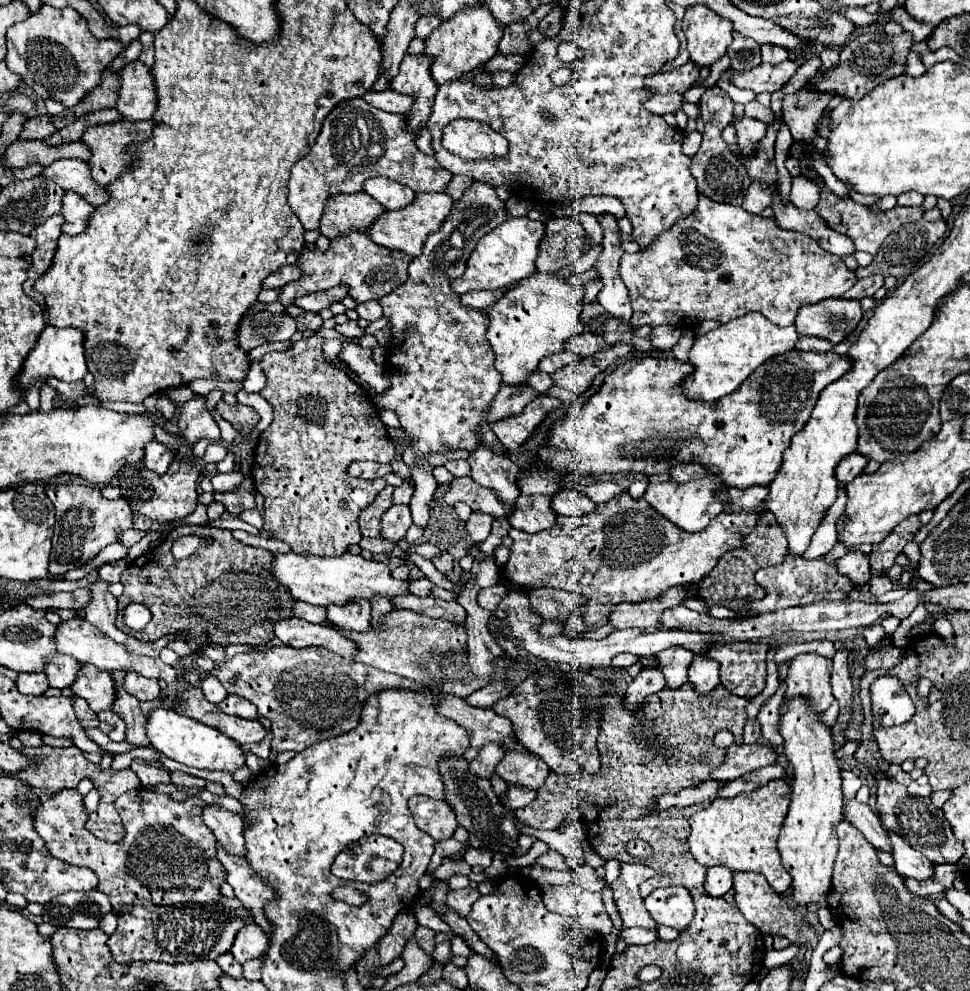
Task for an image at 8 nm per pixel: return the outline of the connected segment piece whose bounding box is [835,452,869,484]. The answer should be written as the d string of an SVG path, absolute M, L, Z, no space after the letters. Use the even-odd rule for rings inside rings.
M851 452L851 454L849 454L847 458L843 458L843 460L839 462L839 466L835 468L837 480L843 482L843 484L851 482L855 476L861 474L861 470L865 468L867 462L869 462L869 460L863 458L863 454L859 454L859 452Z

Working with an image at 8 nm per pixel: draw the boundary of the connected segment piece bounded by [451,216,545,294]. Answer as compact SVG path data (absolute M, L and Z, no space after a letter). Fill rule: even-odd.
M509 216L503 224L493 228L489 234L485 234L475 250L471 252L467 260L467 270L463 278L453 280L451 288L457 294L465 294L469 290L497 290L497 288L509 288L511 284L519 282L521 278L535 272L535 260L539 254L539 242L543 240L545 224L539 220L531 220L527 216Z

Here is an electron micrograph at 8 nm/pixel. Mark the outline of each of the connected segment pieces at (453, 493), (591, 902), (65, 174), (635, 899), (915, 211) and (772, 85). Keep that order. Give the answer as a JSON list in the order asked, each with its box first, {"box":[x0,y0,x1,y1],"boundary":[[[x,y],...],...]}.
[{"box":[443,478,513,520],"boundary":[[[455,478],[449,484],[449,488],[445,490],[443,502],[447,506],[455,506],[457,502],[465,502],[471,506],[473,512],[489,514],[495,520],[505,518],[513,512],[511,506],[507,506],[501,498],[497,498],[495,490],[487,490],[485,486],[479,486],[473,478]]]},{"box":[541,886,613,936],"boundary":[[[551,886],[543,888],[541,894],[545,906],[551,912],[569,916],[577,920],[581,926],[595,930],[603,936],[611,932],[613,922],[605,912],[599,892],[587,892],[579,886]]]},{"box":[41,160,107,206],"boundary":[[[57,160],[43,168],[41,176],[55,180],[55,184],[59,184],[63,190],[77,192],[79,196],[83,196],[83,200],[93,206],[101,206],[103,202],[107,202],[107,192],[91,180],[89,164],[83,160]]]},{"box":[611,864,657,930],"boundary":[[[623,864],[621,876],[611,884],[615,892],[615,906],[627,928],[637,926],[657,930],[655,920],[649,916],[649,912],[643,906],[643,898],[639,896],[639,884],[651,878],[653,874],[655,874],[653,868],[645,864]]]},{"box":[815,178,925,254],"boundary":[[[819,178],[815,184],[817,184],[817,188],[821,188],[821,200],[819,200],[815,212],[817,212],[825,222],[829,222],[835,230],[839,230],[841,234],[849,236],[849,238],[855,242],[855,248],[857,248],[857,250],[863,250],[863,252],[869,252],[869,254],[877,254],[879,246],[881,246],[883,240],[889,236],[889,232],[897,230],[897,228],[899,228],[901,224],[905,224],[907,220],[909,220],[909,222],[915,222],[915,220],[923,218],[923,212],[925,212],[923,206],[909,206],[909,208],[907,208],[907,206],[895,206],[895,210],[889,210],[889,212],[873,212],[869,206],[861,206],[861,204],[853,202],[851,196],[841,198],[841,196],[833,194],[833,192],[827,188],[827,184],[825,184],[823,178]]]},{"box":[723,60,799,94],"boundary":[[[785,60],[781,64],[759,64],[751,70],[743,70],[743,74],[739,74],[739,70],[725,70],[723,74],[731,76],[731,82],[739,88],[749,88],[755,94],[759,92],[775,92],[783,86],[783,82],[787,82],[793,72],[799,68],[799,62],[791,62]]]}]

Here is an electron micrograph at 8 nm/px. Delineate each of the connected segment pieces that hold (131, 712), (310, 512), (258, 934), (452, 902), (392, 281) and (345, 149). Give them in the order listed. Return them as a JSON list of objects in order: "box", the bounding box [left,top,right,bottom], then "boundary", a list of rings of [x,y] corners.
[{"box":[111,672,149,746],"boundary":[[[111,672],[115,684],[117,684],[117,700],[115,700],[115,712],[125,720],[127,724],[127,742],[133,742],[137,746],[149,746],[149,738],[145,732],[145,716],[139,710],[139,700],[133,698],[123,690],[123,676],[125,672]]]},{"box":[251,334,395,557],"boundary":[[[313,334],[295,342],[287,352],[269,352],[261,358],[261,368],[267,376],[267,386],[261,390],[261,396],[273,406],[273,424],[261,432],[251,466],[255,490],[265,498],[263,528],[271,532],[273,538],[287,542],[296,554],[318,557],[339,556],[345,553],[347,546],[359,544],[361,534],[357,518],[385,486],[385,480],[351,478],[347,466],[357,460],[389,464],[395,458],[395,446],[367,390],[353,382],[343,370],[329,366],[323,358],[321,344],[323,338]]]},{"box":[231,924,267,964],"boundary":[[[257,924],[243,926],[231,946],[231,954],[239,964],[259,958],[267,950],[267,934]]]},{"box":[447,888,481,918],"boundary":[[[463,888],[463,890],[451,890],[447,894],[447,906],[451,910],[455,910],[461,918],[465,918],[471,912],[473,902],[479,898],[481,894],[475,888]]]},{"box":[279,232,411,306],"boundary":[[[351,232],[347,238],[335,238],[327,252],[319,252],[315,244],[307,244],[303,254],[299,256],[299,266],[303,270],[303,276],[297,282],[291,282],[283,288],[279,302],[283,306],[289,306],[293,304],[295,298],[303,294],[315,290],[327,290],[337,284],[349,286],[349,296],[353,296],[353,300],[357,302],[381,300],[385,294],[393,292],[397,286],[401,286],[407,280],[409,262],[411,256],[375,244],[367,232],[357,232],[357,234]]]},{"box":[289,98,453,230],"boundary":[[[351,98],[327,114],[313,148],[291,168],[289,206],[299,216],[305,230],[317,230],[331,196],[361,192],[363,182],[373,176],[391,178],[415,192],[443,192],[453,178],[435,162],[435,156],[423,154],[415,146],[415,138],[407,134],[407,116],[387,114],[385,110],[373,108],[363,98]]]}]

